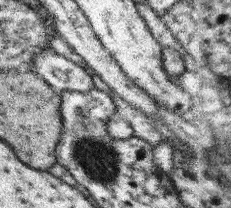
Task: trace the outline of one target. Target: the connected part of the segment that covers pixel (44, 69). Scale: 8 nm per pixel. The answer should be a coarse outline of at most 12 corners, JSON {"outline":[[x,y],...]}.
{"outline":[[51,47],[39,52],[37,72],[55,88],[89,92],[91,75]]}

